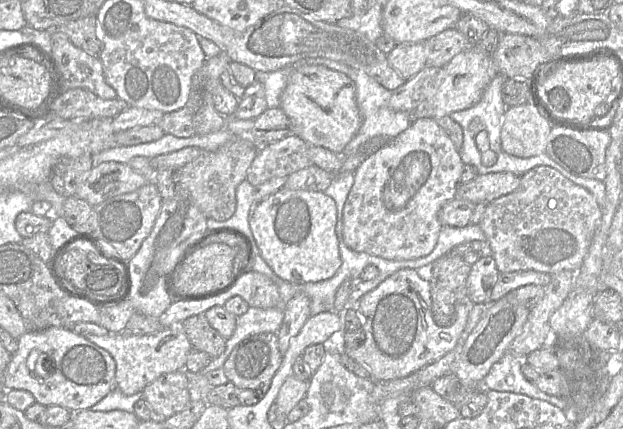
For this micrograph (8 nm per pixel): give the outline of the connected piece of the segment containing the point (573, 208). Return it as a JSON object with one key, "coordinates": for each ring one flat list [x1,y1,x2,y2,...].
{"coordinates":[[536,166,520,177,520,185,516,190,487,205,479,226,500,273,535,270,554,274,562,270,580,270,601,218,602,208,587,189,549,166]]}

